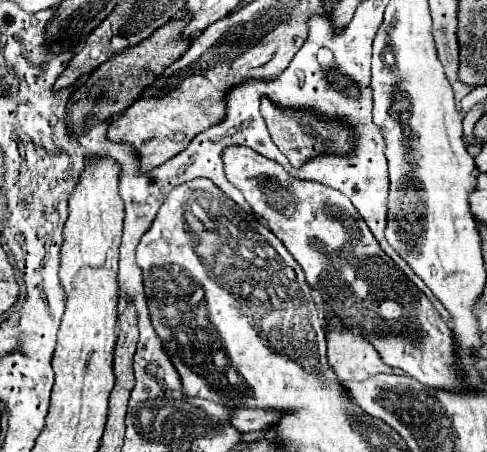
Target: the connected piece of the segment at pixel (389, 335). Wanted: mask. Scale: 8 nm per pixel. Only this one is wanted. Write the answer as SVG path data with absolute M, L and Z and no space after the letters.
M229 146L221 154L227 180L239 188L253 212L285 244L337 318L379 352L385 364L403 370L431 388L459 392L465 378L457 368L455 336L427 296L381 250L379 242L341 192L289 176L281 164L247 146Z

